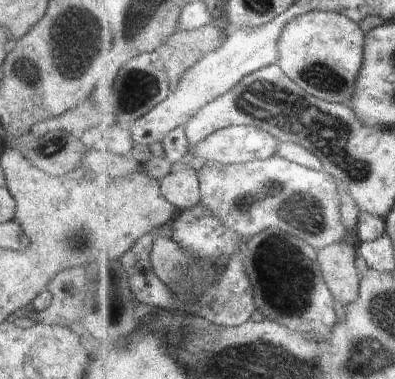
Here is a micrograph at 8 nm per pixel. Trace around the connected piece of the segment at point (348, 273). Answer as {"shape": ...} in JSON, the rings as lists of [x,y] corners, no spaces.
{"shape":[[[352,238],[337,242],[320,252],[320,264],[324,268],[330,290],[344,304],[358,300],[360,296],[360,274],[356,266],[356,248]]]}

